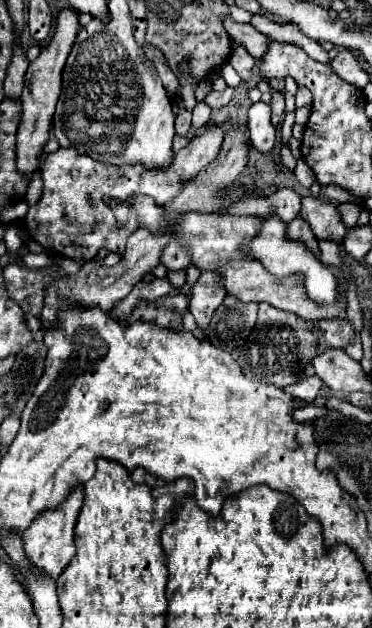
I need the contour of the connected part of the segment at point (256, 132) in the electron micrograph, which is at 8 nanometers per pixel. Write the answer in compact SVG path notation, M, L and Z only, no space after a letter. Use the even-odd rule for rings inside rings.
M255 102L249 108L249 138L261 152L269 152L275 144L275 126L271 124L271 108L265 102Z

